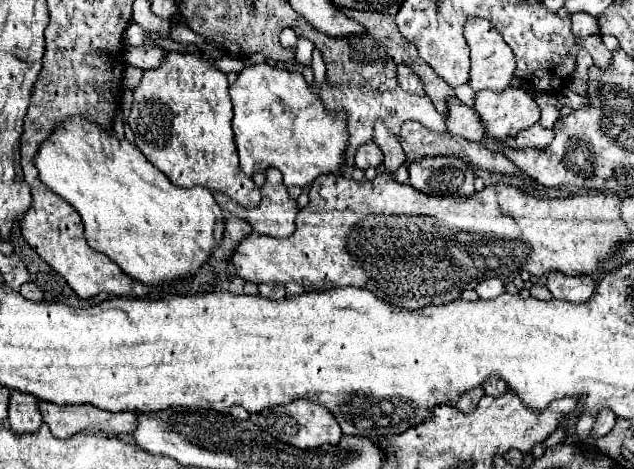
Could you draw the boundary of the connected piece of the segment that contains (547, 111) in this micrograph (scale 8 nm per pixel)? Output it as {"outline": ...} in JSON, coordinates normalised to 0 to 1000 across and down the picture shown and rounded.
{"outline":[[[847,200],[844,213],[847,213],[850,230],[853,230],[853,256],[850,256],[850,264],[860,269],[860,273],[872,273],[875,256],[882,252],[882,235],[885,235],[882,213],[872,200],[860,200],[860,205]]]}

